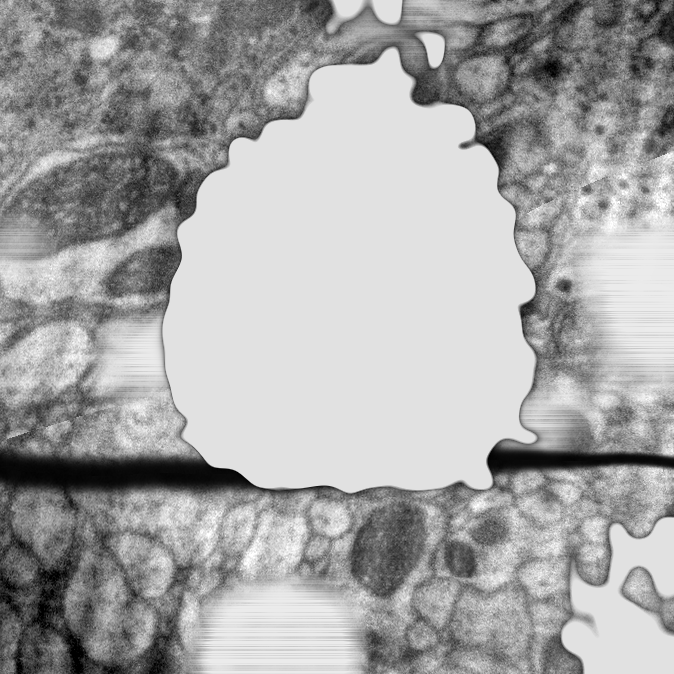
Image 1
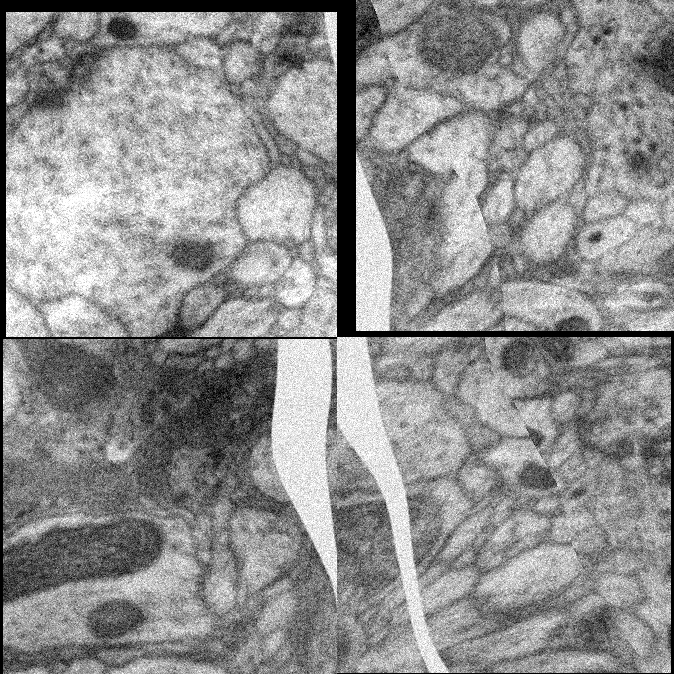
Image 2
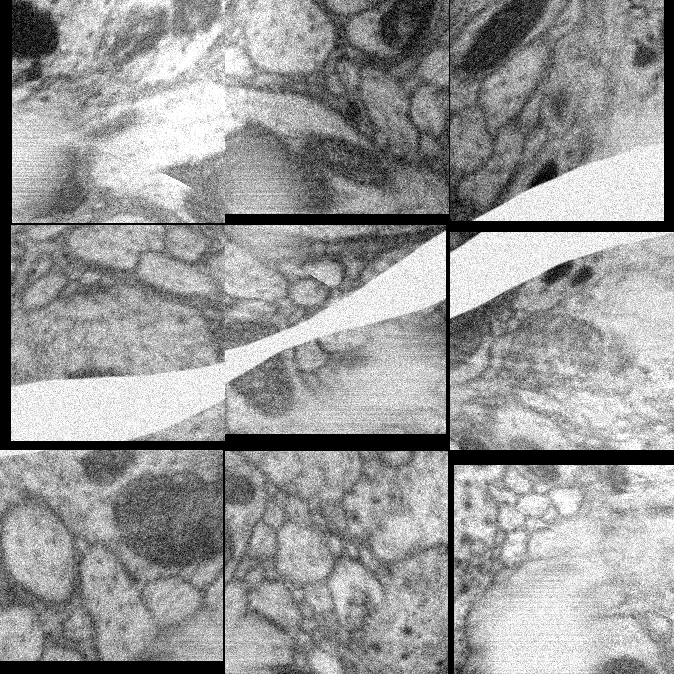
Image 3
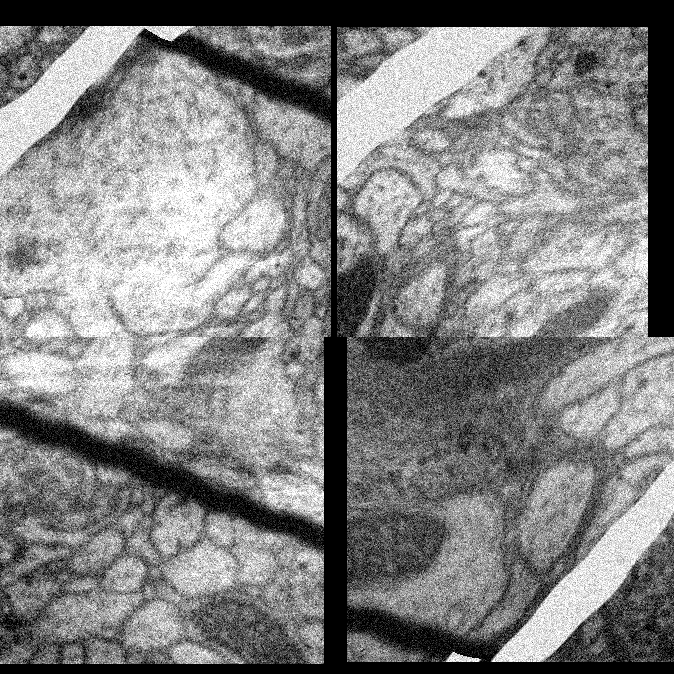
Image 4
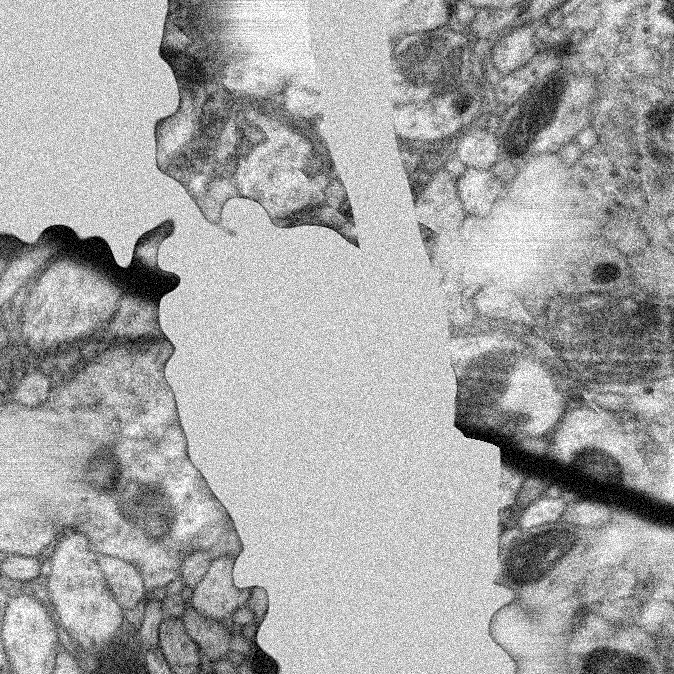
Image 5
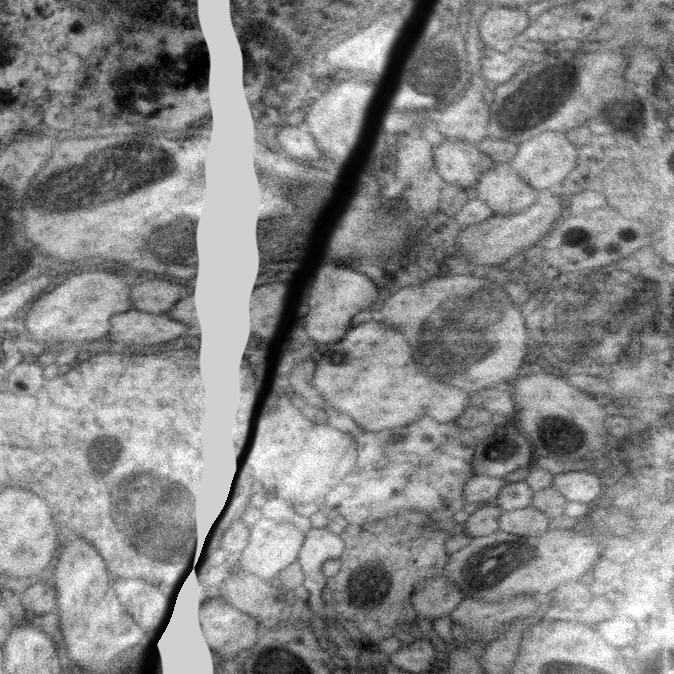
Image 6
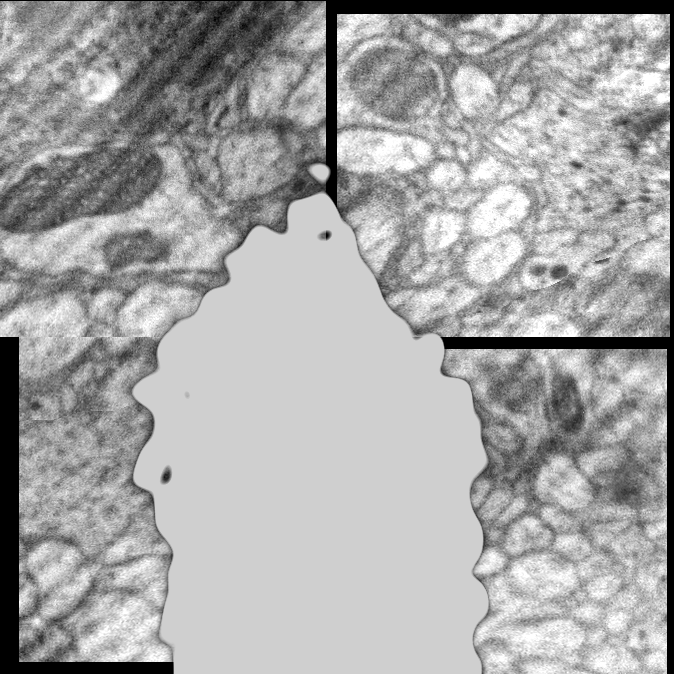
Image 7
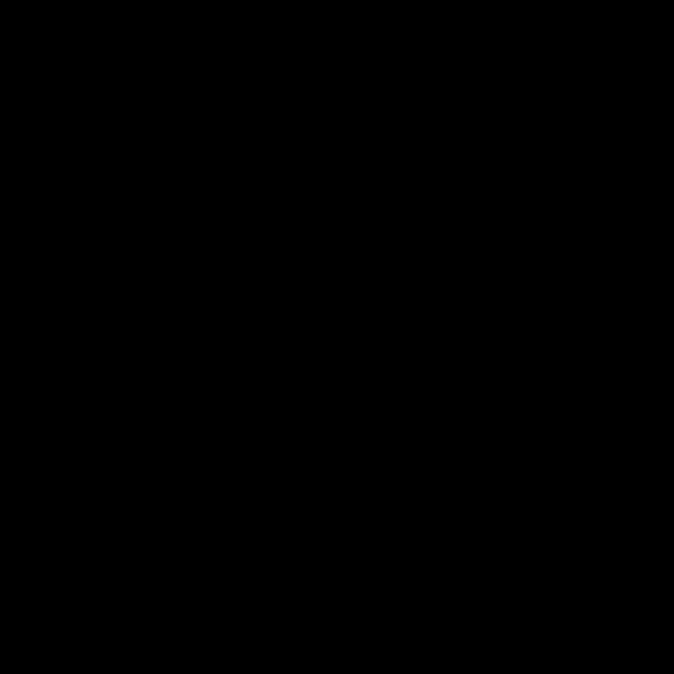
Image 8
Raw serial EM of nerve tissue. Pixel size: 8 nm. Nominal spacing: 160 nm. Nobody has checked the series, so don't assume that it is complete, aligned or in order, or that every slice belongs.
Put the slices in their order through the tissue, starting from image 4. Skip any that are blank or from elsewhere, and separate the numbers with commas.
4, 2, 7, 1, 5, 6, 3

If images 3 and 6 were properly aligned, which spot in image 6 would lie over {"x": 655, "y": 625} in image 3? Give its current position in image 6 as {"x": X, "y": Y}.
{"x": 620, "y": 633}

